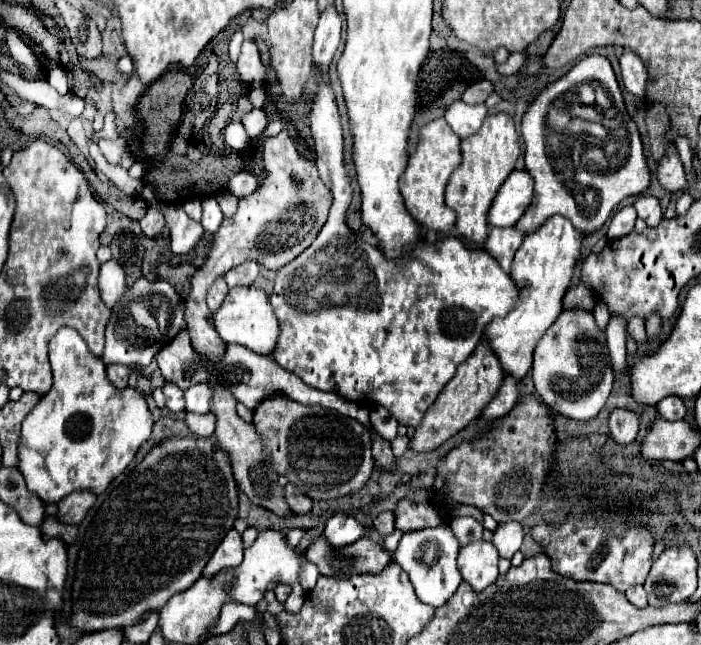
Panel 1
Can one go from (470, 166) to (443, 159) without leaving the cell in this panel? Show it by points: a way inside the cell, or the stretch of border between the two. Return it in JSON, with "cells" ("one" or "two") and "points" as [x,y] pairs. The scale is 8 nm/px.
{"cells":"two","points":[[455,226],[456,213],[455,210],[447,207],[445,189],[450,176],[461,162],[461,139]]}

